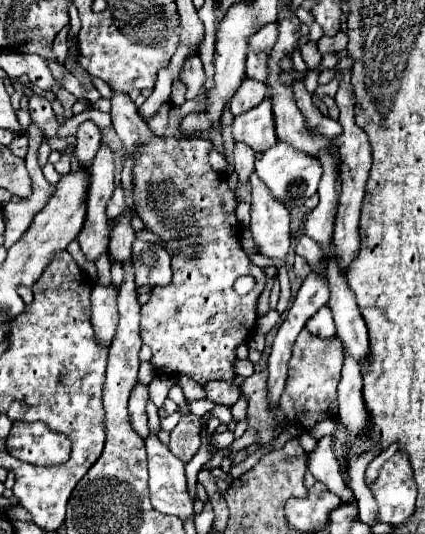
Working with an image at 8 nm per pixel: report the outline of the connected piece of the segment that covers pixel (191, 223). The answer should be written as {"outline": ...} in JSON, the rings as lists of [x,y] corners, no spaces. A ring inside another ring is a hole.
{"outline":[[[113,91],[111,97],[111,121],[117,131],[117,135],[123,139],[125,149],[135,159],[133,169],[133,197],[135,197],[135,213],[143,219],[145,227],[157,235],[161,235],[161,221],[167,227],[179,227],[185,231],[183,237],[177,239],[165,239],[165,243],[179,251],[179,255],[173,257],[173,279],[167,287],[153,287],[151,299],[141,307],[141,337],[143,343],[151,347],[153,351],[153,367],[167,375],[189,375],[195,381],[207,383],[213,379],[221,381],[233,381],[233,361],[235,361],[235,349],[237,345],[245,343],[255,327],[257,313],[255,305],[265,289],[265,273],[257,265],[251,263],[247,253],[241,247],[239,241],[239,221],[235,217],[237,209],[237,197],[229,189],[225,177],[211,169],[209,165],[209,151],[213,149],[213,143],[209,139],[191,137],[191,139],[175,139],[175,137],[155,137],[143,117],[137,113],[135,103],[129,99],[127,93]],[[137,141],[143,141],[141,147],[137,147]],[[241,275],[253,275],[255,287],[247,295],[237,295],[233,289],[233,283]]]}

